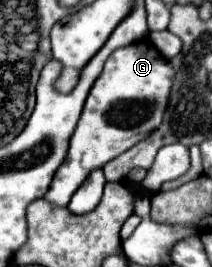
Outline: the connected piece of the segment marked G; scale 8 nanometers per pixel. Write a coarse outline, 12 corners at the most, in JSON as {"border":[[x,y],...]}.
{"border":[[150,38],[118,48],[86,98],[44,200],[162,124],[174,66]]}

